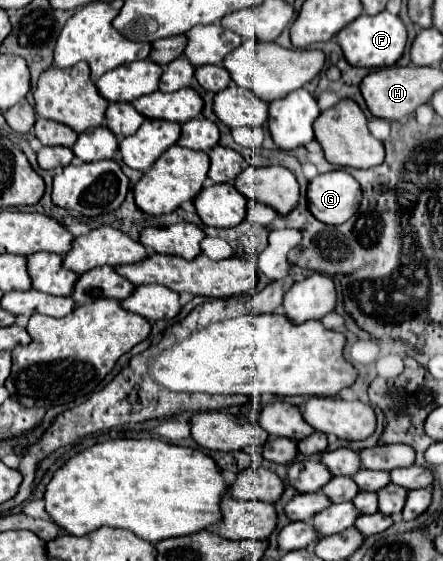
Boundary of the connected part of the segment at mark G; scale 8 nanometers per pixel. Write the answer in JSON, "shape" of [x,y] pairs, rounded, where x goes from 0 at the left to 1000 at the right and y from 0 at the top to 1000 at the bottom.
{"shape":[[[779,303],[720,310],[698,324],[693,364],[720,396],[765,403],[806,381],[815,364],[815,332]]]}

